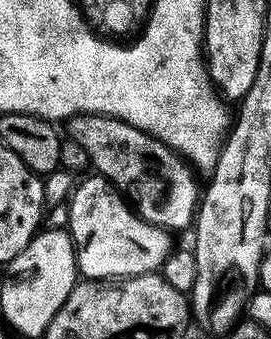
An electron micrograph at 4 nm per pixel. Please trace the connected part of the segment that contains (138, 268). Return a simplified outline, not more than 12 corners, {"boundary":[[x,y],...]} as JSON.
{"boundary":[[97,174],[70,193],[79,273],[157,273],[171,233]]}

